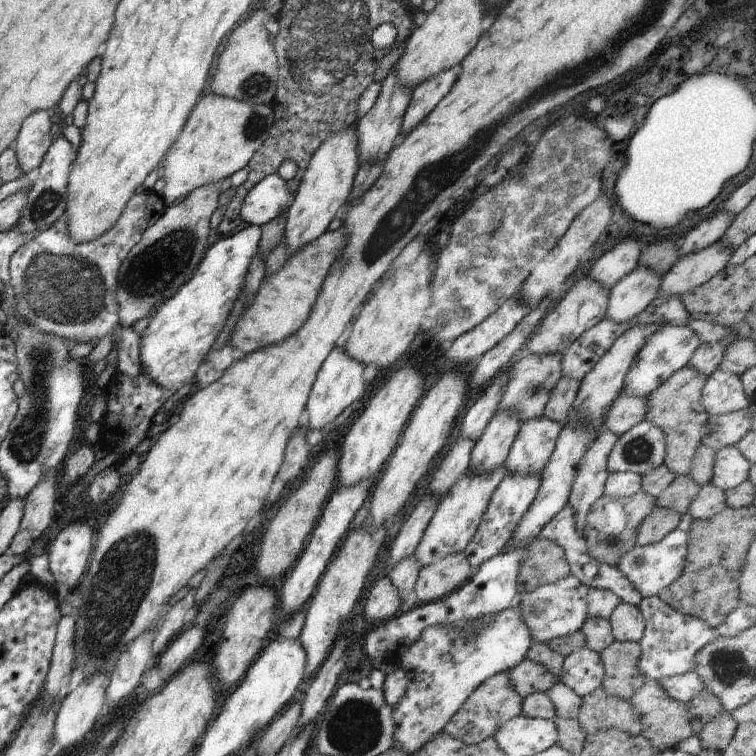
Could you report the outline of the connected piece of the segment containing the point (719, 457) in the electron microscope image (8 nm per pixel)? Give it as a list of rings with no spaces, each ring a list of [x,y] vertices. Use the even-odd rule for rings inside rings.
[[[736,445],[726,446],[715,453],[714,472],[710,484],[725,491],[749,480],[752,463],[744,458]]]

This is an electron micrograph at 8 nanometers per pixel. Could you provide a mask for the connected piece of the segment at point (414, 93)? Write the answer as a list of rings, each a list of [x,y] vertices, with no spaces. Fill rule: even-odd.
[[[452,68],[442,70],[436,76],[430,76],[422,80],[420,84],[411,91],[411,99],[402,119],[402,137],[412,132],[420,122],[438,106],[456,84],[456,72]]]

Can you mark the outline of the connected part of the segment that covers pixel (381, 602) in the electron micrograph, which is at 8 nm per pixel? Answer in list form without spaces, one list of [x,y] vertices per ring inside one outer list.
[[[388,576],[376,582],[376,585],[370,590],[364,606],[364,614],[368,622],[378,625],[390,620],[398,612],[402,600],[396,590],[398,588],[394,588],[394,584],[390,582]]]

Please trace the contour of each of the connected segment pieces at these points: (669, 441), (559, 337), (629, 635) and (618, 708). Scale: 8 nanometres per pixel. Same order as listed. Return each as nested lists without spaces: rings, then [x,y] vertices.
[[[686,366],[677,370],[662,386],[646,396],[648,412],[644,416],[644,421],[651,422],[664,432],[667,452],[664,462],[677,475],[690,474],[692,458],[694,458],[698,446],[701,445],[702,434],[704,434],[703,426],[710,417],[700,402],[702,386],[708,377],[706,374],[700,374]]]
[[[586,276],[579,280],[567,290],[564,298],[545,314],[540,325],[527,342],[528,352],[531,354],[560,354],[563,355],[568,346],[578,338],[583,332],[598,324],[606,316],[608,308],[608,288]]]
[[[621,602],[612,612],[609,622],[616,641],[639,643],[642,640],[645,620],[637,606]]]
[[[603,687],[582,697],[577,719],[586,735],[611,728],[634,735],[642,732],[640,719],[630,701],[606,694]]]

